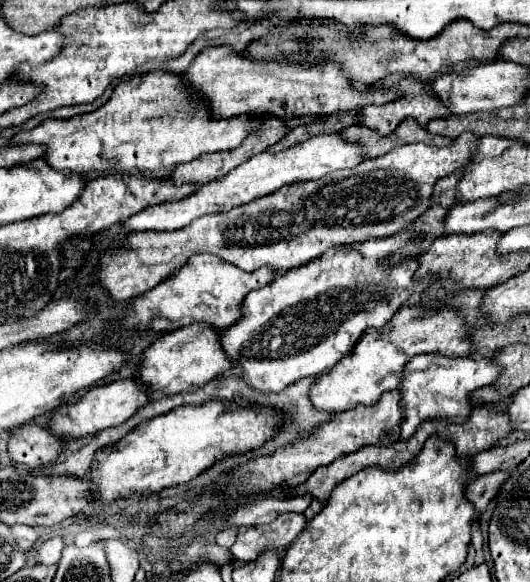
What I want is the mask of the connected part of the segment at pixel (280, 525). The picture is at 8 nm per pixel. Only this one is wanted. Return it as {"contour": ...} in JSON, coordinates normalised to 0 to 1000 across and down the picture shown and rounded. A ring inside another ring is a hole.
{"contour":[[[536,881],[509,902],[453,905],[449,926],[434,943],[438,957],[453,967],[468,967],[506,943],[543,943],[543,933],[551,933],[574,912],[574,905],[577,892],[570,881]]]}

